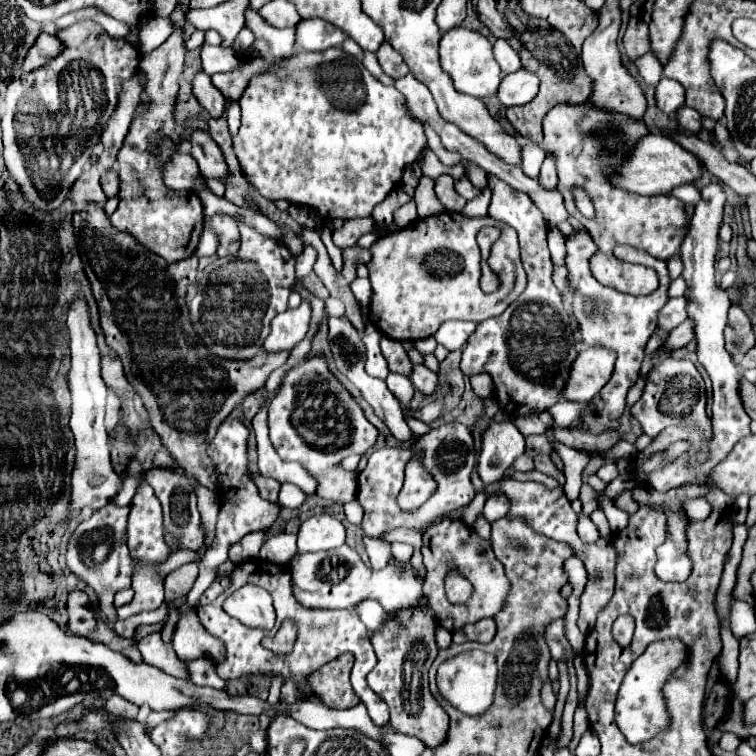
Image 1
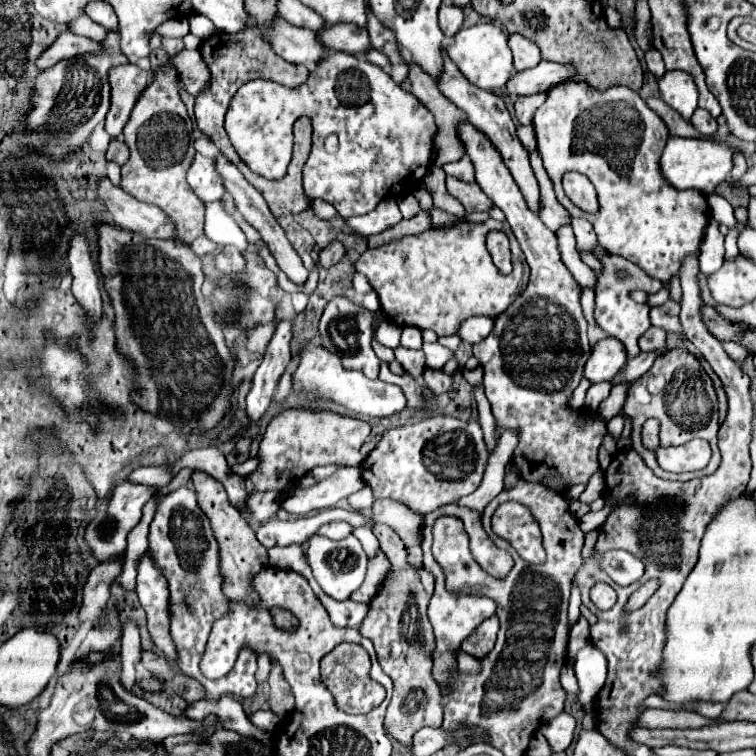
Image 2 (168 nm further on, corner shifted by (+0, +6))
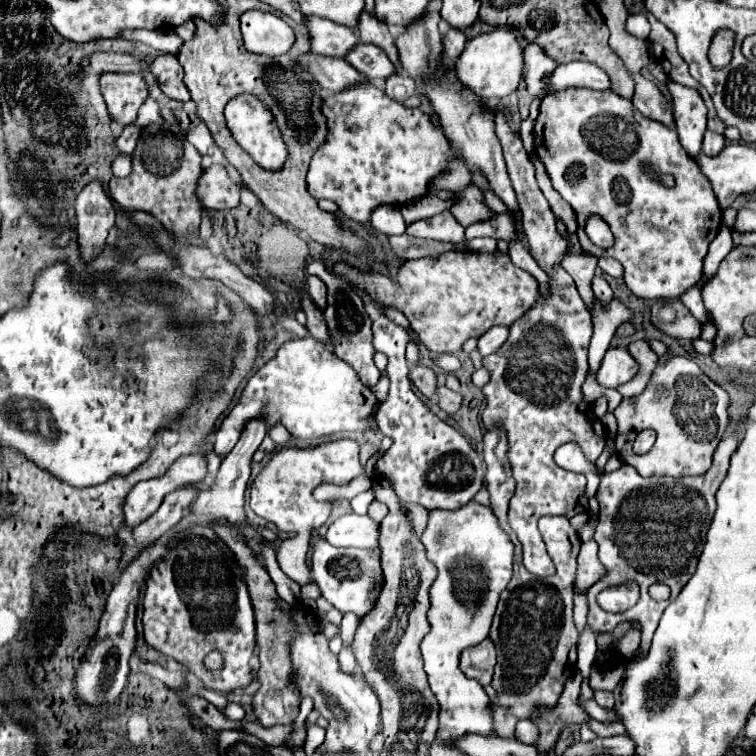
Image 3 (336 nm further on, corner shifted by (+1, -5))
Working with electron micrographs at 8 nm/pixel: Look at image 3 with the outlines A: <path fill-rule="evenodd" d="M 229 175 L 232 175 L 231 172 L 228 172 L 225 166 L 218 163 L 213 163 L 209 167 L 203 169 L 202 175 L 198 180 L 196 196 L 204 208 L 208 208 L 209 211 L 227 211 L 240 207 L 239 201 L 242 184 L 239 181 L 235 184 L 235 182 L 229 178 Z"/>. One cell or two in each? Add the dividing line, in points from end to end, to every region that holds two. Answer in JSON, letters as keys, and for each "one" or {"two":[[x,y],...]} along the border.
{"A":"one"}

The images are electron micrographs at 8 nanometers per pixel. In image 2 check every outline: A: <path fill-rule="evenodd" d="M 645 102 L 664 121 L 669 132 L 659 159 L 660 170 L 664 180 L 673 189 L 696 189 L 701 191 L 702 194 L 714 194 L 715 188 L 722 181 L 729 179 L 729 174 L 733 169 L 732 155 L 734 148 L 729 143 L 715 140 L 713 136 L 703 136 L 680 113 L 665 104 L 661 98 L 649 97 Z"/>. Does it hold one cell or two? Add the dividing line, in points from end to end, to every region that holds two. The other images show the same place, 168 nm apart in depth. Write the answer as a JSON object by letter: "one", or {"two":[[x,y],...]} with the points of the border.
{"A":{"two":[[669,136],[692,138],[714,140]]}}

